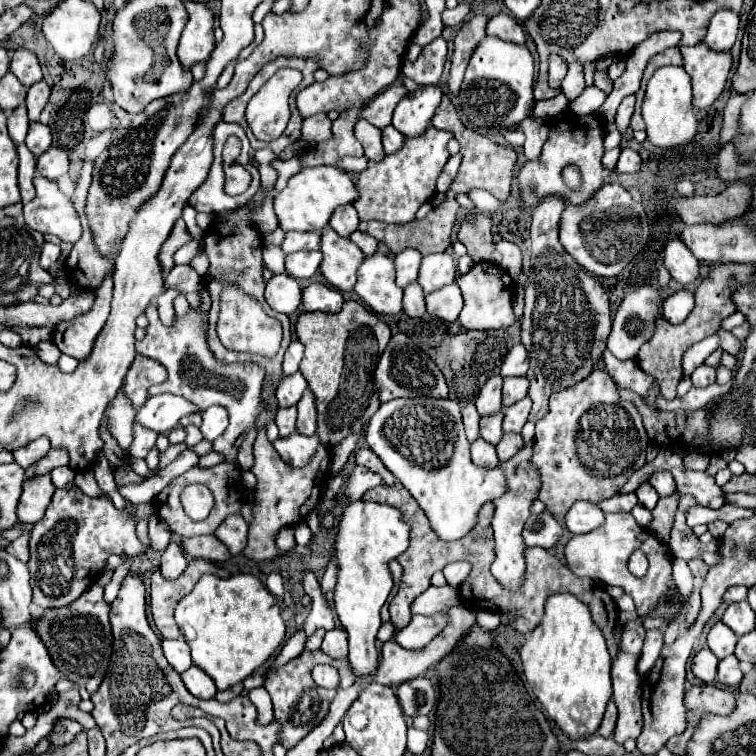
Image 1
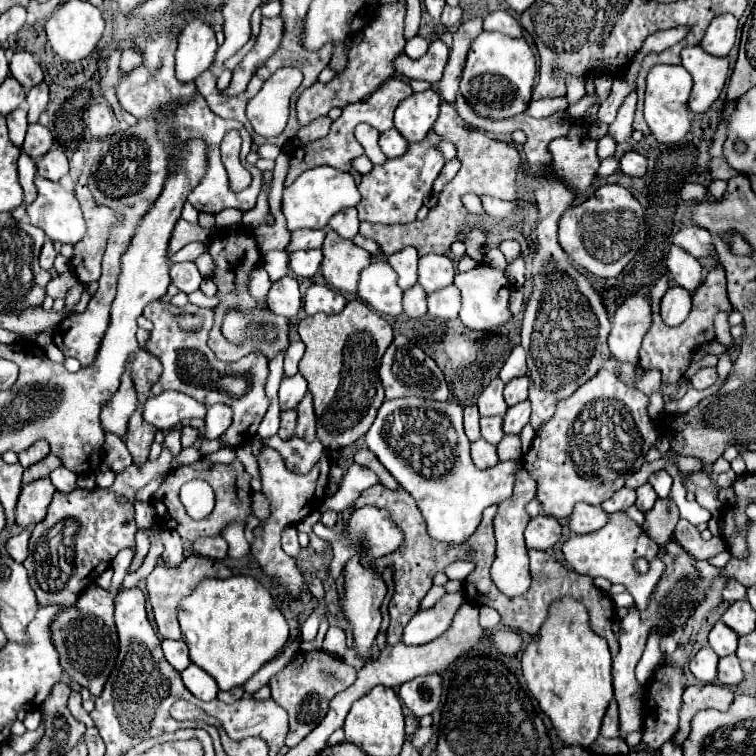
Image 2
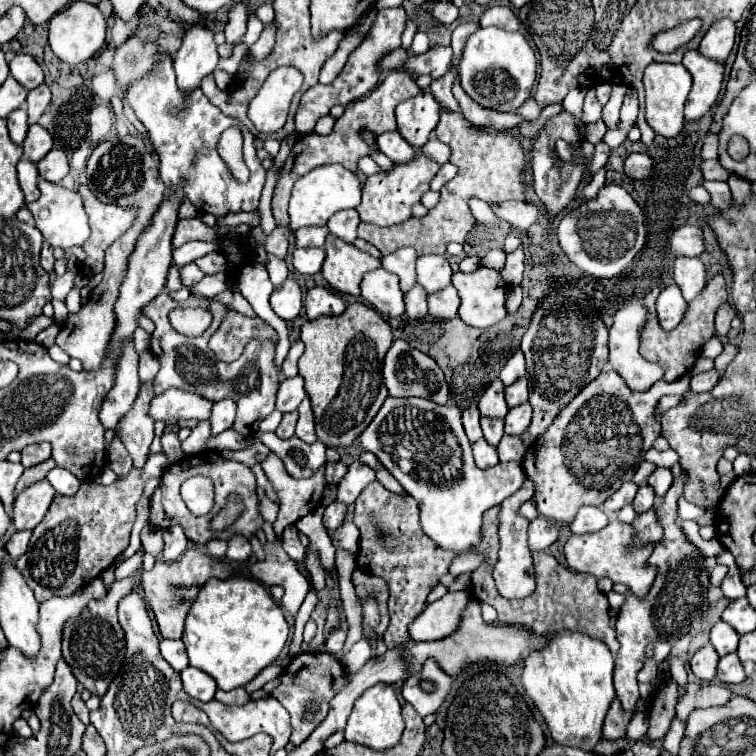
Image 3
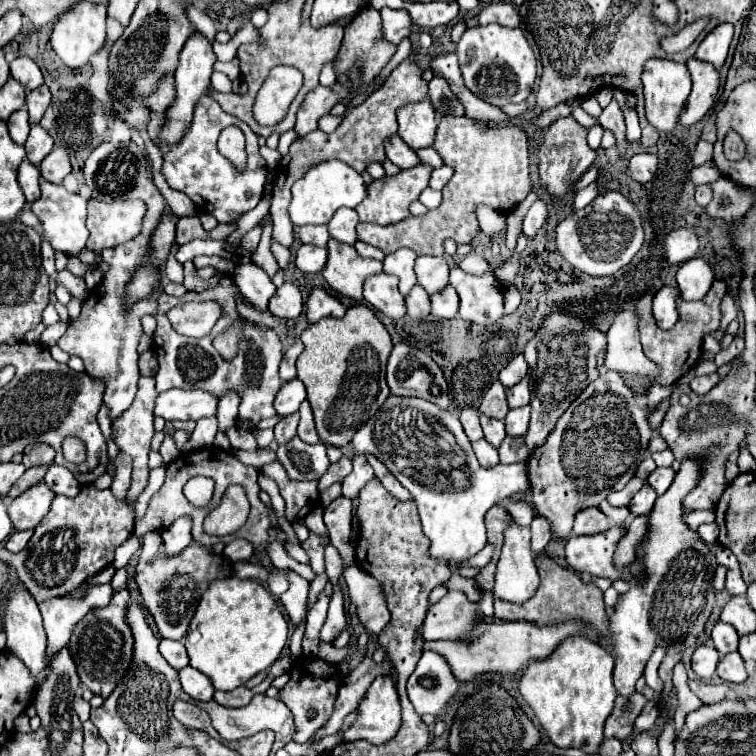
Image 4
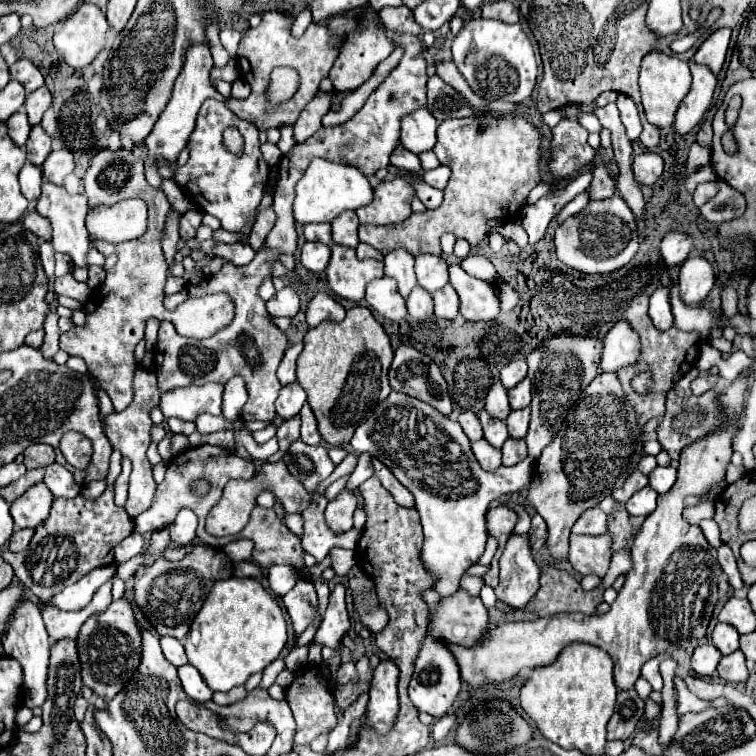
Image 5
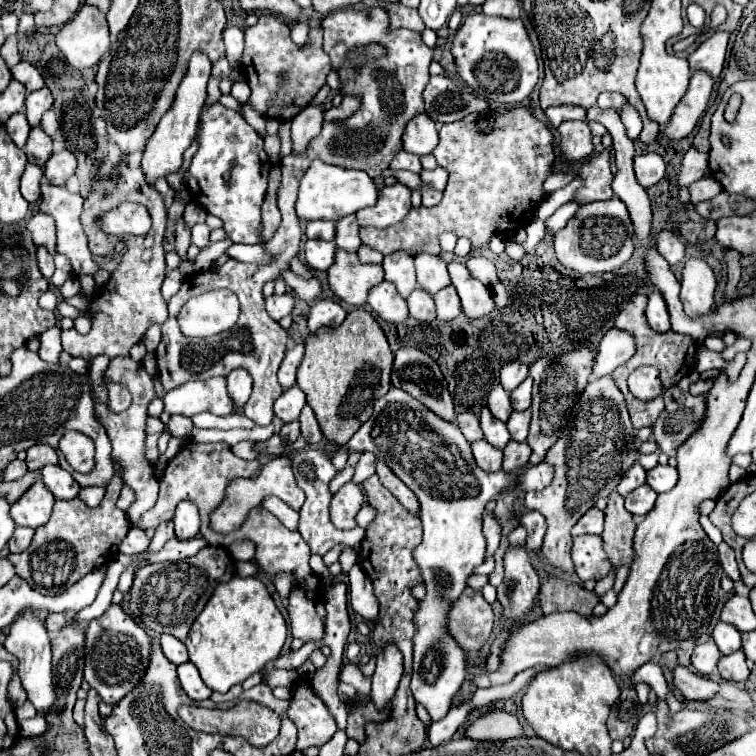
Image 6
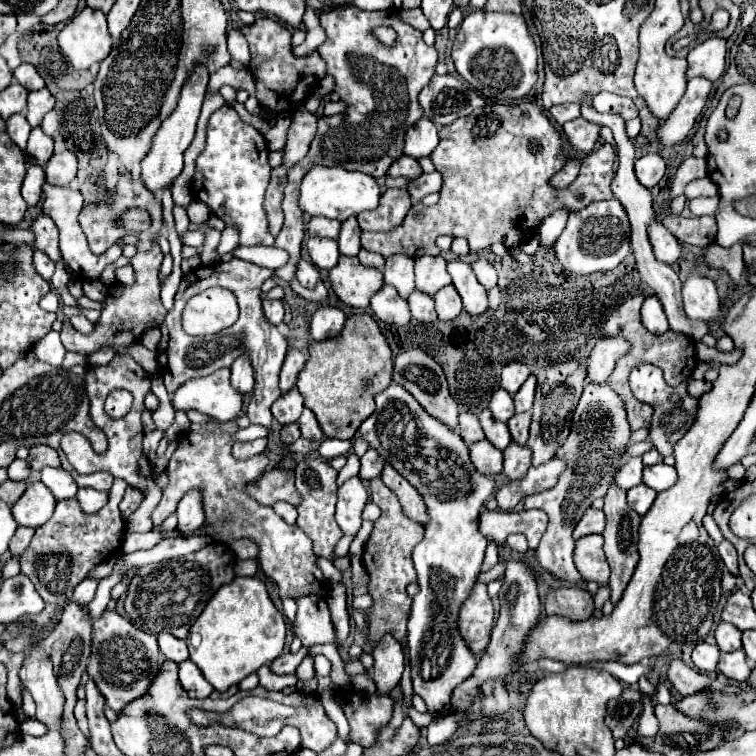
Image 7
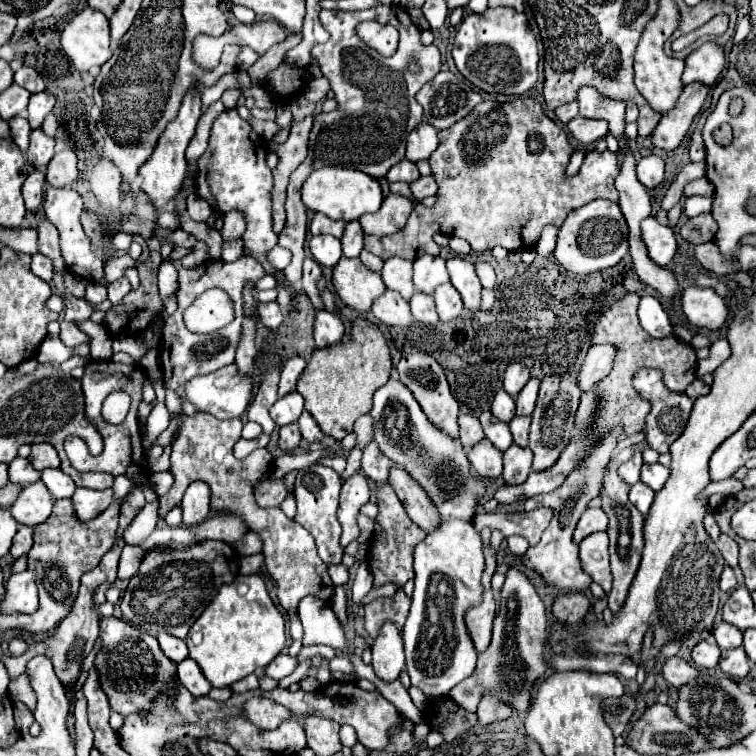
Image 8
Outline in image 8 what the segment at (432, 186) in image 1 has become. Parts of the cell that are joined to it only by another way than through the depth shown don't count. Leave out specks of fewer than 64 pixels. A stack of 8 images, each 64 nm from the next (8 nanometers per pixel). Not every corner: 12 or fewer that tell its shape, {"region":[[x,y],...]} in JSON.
{"region":[[390,192],[378,212],[362,214],[364,234],[388,236],[406,224],[412,202]]}

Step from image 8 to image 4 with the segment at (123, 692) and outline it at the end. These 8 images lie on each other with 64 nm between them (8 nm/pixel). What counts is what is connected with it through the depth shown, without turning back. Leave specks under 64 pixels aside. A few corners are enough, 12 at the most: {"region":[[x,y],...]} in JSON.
{"region":[[130,594],[76,624],[68,650],[80,682],[110,696],[132,660]]}

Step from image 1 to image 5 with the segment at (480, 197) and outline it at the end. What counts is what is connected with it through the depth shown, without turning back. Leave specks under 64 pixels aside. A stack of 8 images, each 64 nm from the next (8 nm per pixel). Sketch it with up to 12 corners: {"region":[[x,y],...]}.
{"region":[[592,170],[566,188],[540,198],[522,226],[532,244],[544,236],[552,216],[592,182]]}

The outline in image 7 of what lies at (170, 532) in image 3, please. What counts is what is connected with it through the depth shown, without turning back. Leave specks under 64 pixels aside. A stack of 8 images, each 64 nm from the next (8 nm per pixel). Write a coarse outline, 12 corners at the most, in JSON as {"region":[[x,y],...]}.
{"region":[[198,490],[180,500],[176,516],[182,536],[192,536],[204,524]]}

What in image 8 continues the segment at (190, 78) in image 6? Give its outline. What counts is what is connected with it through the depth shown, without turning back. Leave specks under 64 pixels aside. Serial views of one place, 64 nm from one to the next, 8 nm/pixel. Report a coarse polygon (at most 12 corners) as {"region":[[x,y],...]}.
{"region":[[186,92],[176,118],[140,166],[140,188],[158,210],[178,194],[184,150],[202,114]]}

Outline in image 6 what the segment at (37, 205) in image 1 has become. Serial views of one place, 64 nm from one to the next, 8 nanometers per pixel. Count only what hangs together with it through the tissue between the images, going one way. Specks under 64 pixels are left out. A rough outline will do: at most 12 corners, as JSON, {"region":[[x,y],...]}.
{"region":[[42,180],[40,212],[56,220],[56,250],[74,274],[94,274],[80,224],[84,198]]}

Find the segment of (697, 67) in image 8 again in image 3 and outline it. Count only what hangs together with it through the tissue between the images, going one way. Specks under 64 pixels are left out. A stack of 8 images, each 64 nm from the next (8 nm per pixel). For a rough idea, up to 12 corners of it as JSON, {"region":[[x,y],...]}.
{"region":[[730,18],[714,22],[700,42],[706,58],[724,62],[734,46]]}

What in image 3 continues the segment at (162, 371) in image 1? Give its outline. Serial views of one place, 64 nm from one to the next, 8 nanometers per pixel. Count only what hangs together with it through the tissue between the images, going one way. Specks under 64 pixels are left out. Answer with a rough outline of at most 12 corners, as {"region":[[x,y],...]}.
{"region":[[150,350],[140,354],[142,384],[152,382],[160,370],[158,358]]}

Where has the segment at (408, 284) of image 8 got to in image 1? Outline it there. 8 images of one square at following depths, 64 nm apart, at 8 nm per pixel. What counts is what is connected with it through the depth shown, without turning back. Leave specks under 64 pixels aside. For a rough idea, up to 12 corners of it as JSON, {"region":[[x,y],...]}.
{"region":[[406,248],[394,256],[396,284],[416,282],[422,254]]}

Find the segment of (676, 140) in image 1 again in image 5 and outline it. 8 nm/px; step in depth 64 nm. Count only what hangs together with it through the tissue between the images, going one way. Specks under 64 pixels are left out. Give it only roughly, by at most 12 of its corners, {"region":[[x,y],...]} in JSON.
{"region":[[660,52],[640,68],[646,120],[672,128],[690,90],[688,62]]}

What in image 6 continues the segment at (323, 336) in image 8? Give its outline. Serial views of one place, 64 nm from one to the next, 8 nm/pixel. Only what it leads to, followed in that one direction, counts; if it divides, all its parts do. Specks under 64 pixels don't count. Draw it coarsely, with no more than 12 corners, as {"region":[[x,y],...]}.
{"region":[[328,298],[310,308],[308,328],[340,326],[346,310]]}

